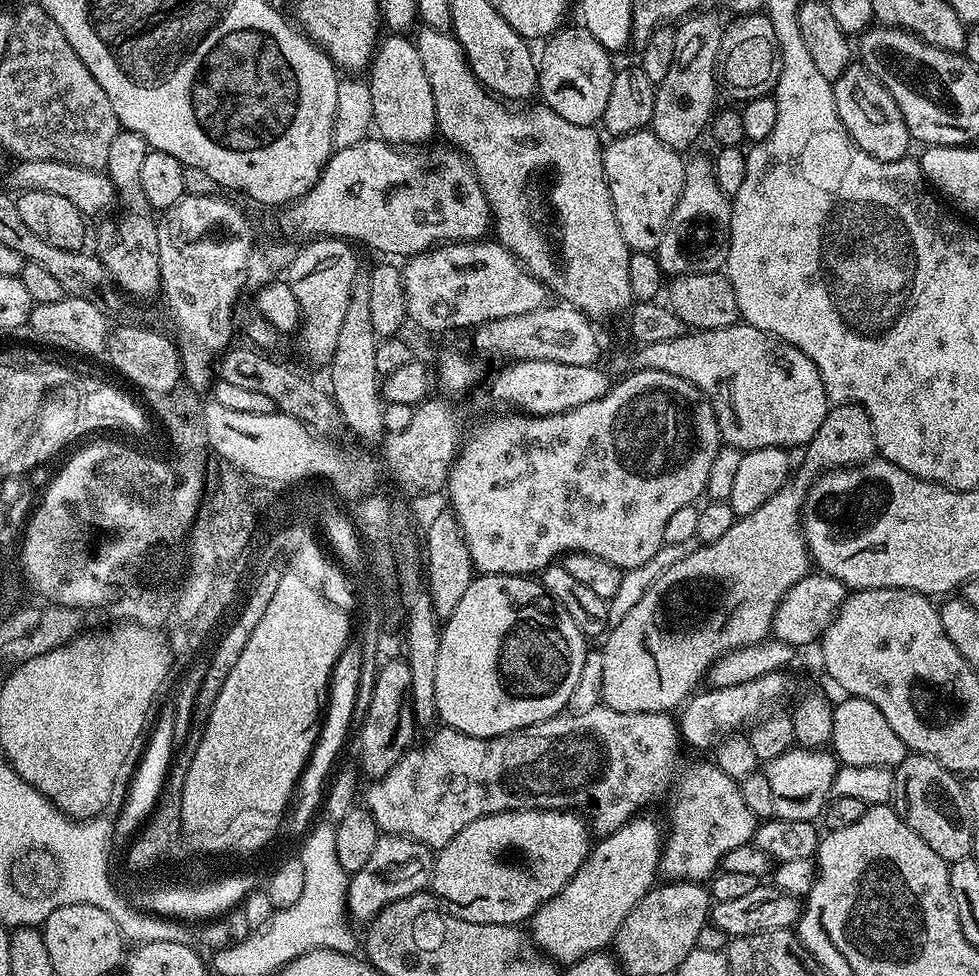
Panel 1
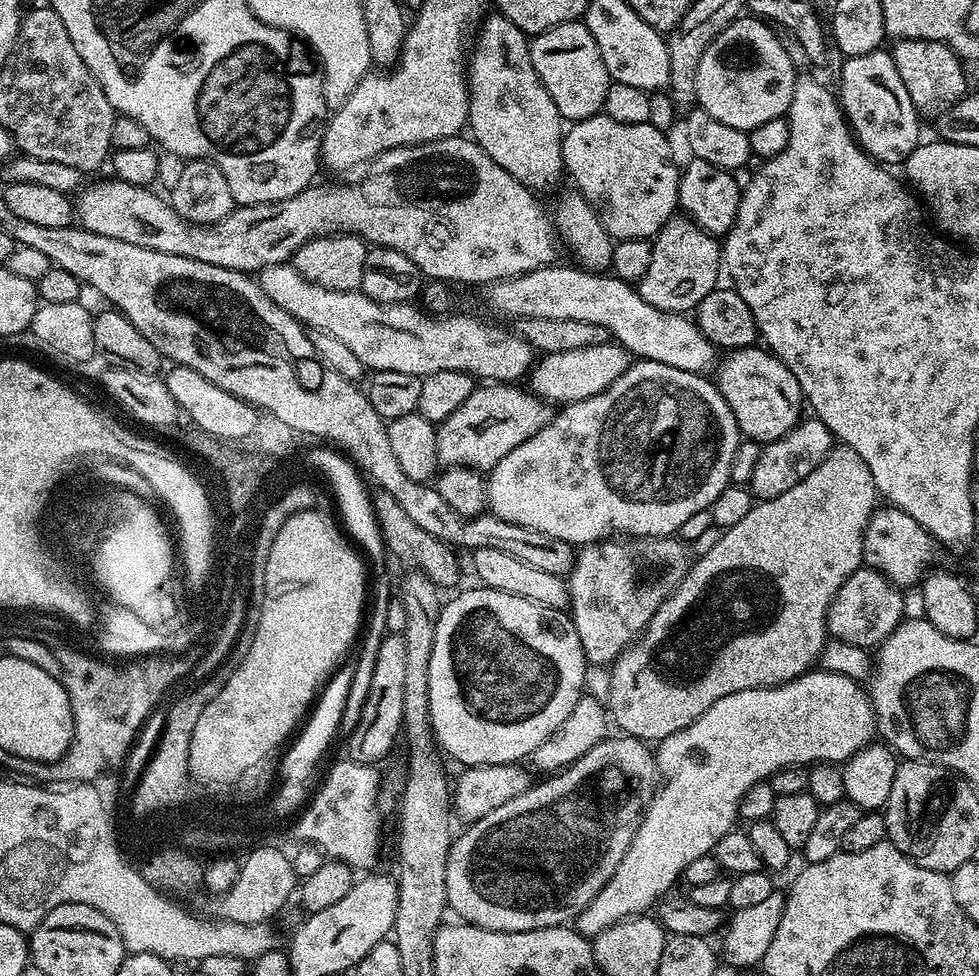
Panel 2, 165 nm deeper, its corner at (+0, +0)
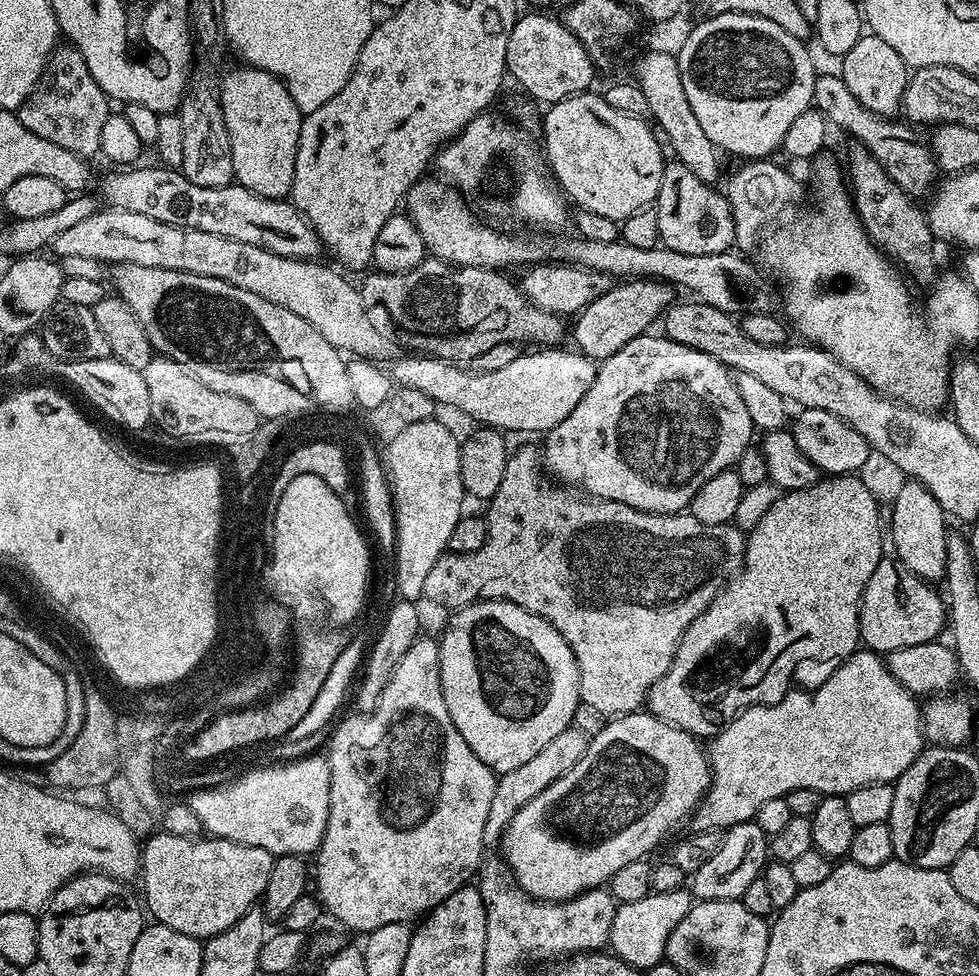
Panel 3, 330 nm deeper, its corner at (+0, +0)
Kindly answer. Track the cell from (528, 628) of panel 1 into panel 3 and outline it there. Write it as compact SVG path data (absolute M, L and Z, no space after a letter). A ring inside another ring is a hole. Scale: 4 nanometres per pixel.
M477 600L470 606L455 609L451 616L452 621L449 622L444 637L439 637L438 640L440 677L446 698L446 710L450 710L450 718L454 718L454 726L458 726L458 734L462 734L462 738L466 738L466 746L470 746L470 750L474 750L474 754L478 754L478 758L482 758L482 762L486 762L486 766L490 766L493 772L499 774L518 770L518 766L526 766L526 762L530 762L530 758L534 758L534 754L538 754L538 750L542 750L542 746L549 744L556 735L562 734L562 730L573 727L575 720L572 719L576 716L576 708L581 707L580 671L574 654L570 650L566 638L562 638L562 634L558 634L558 630L554 630L554 626L550 626L550 622L546 622L538 614L530 614L530 610L509 600Z

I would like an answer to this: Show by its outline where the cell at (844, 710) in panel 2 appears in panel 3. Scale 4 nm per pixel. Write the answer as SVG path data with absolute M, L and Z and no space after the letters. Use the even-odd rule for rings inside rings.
M858 650L824 684L811 690L790 691L777 704L748 708L738 713L717 736L711 737L706 751L712 781L691 817L691 827L698 832L710 832L755 821L762 805L773 798L784 798L790 790L814 790L821 796L847 797L862 786L892 784L925 747L922 708L917 697L890 674L877 653Z

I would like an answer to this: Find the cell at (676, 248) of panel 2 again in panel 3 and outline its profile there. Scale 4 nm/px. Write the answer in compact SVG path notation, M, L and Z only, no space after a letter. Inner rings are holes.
M628 278L613 283L610 291L602 294L602 298L594 298L594 302L590 302L590 306L575 317L575 347L581 354L597 362L610 358L610 354L622 350L626 342L645 335L651 329L648 327L663 317L674 303L672 291L673 285L659 278Z

